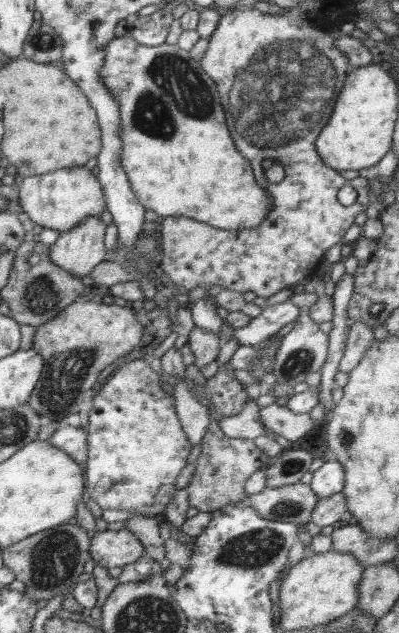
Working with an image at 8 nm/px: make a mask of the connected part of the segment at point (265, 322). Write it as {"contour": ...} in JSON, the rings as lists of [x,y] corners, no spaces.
{"contour":[[[291,300],[267,306],[257,317],[245,326],[236,328],[232,339],[236,339],[241,346],[259,345],[263,340],[272,337],[284,325],[295,323],[299,317],[299,308]]]}

